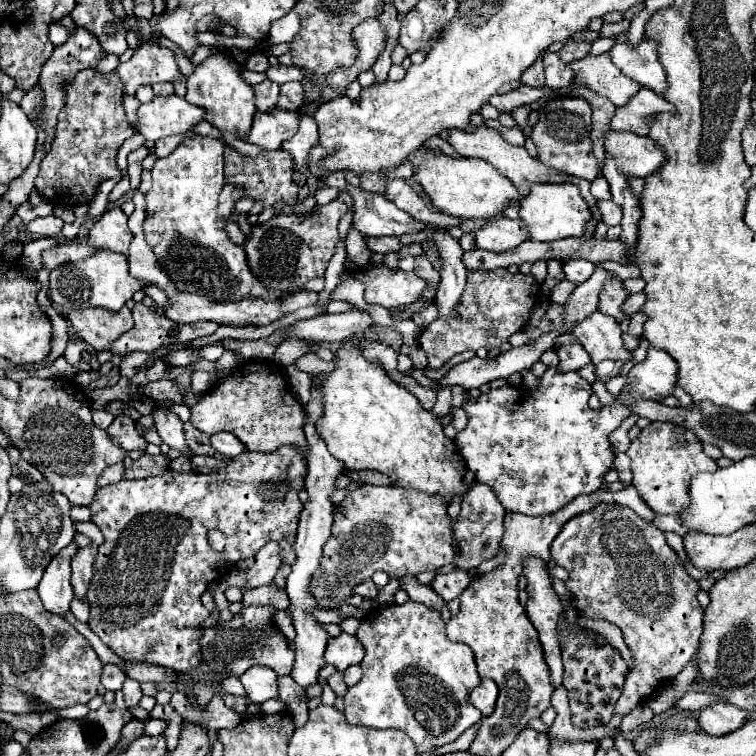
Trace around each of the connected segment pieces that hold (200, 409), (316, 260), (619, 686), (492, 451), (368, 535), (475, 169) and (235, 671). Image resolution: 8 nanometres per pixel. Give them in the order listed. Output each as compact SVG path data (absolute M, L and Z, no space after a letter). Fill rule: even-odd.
M249 361L235 369L229 377L217 381L193 407L191 425L199 431L213 435L219 431L233 433L247 451L273 453L279 447L297 447L303 455L309 453L309 443L305 441L303 423L305 413L299 401L291 395L287 387L287 377L283 367L271 361Z
M339 199L317 205L313 217L297 215L273 215L267 223L257 223L251 227L251 233L245 241L247 265L251 273L275 293L289 295L301 291L303 285L315 277L323 277L325 269L335 255L335 245L339 241L339 219L347 213L347 205Z
M569 639L561 647L561 655L563 655L563 667L565 667L563 685L569 691L573 725L581 729L591 729L595 725L609 723L615 711L615 703L623 693L625 677L629 673L619 651L615 651L611 645L595 647L583 639Z
M549 367L535 391L519 391L505 385L501 389L491 389L489 395L481 395L479 399L467 397L463 409L469 415L469 425L455 437L455 445L459 447L467 469L477 475L477 481L485 481L495 489L507 511L535 517L555 513L573 497L593 493L603 485L603 475L609 471L613 461L609 433L631 415L631 411L619 401L615 401L611 407L601 407L599 411L589 409L587 401L591 393L591 385L575 371L561 373L557 367Z
M363 485L351 491L341 507L345 511L335 513L331 537L323 549L323 575L311 587L319 609L329 609L327 599L331 597L349 597L357 581L369 579L375 571L417 575L449 565L455 557L447 503L441 495L419 493L417 489Z
M419 149L411 153L411 161L417 167L417 181L431 197L435 209L443 213L455 217L491 217L495 213L501 213L511 201L521 201L521 193L517 193L517 187L483 159L433 155L431 149Z
M251 605L241 613L233 615L231 621L219 621L213 627L205 627L201 635L201 655L205 665L215 673L225 673L241 677L247 669L255 665L265 665L277 675L291 675L293 669L293 651L287 645L285 635L273 621L275 607L257 607Z

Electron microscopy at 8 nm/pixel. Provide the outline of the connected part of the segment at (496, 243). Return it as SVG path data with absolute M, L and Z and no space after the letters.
M491 217L485 219L485 225L481 225L475 231L477 249L487 251L507 251L523 243L527 237L527 231L523 227L521 219L509 219L509 217Z

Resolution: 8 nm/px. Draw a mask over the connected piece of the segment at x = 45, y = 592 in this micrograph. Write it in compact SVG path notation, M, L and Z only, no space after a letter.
M69 543L53 561L47 565L41 583L37 585L37 593L43 601L43 607L55 615L67 615L69 603L73 599L71 585L71 555L77 551L75 543Z

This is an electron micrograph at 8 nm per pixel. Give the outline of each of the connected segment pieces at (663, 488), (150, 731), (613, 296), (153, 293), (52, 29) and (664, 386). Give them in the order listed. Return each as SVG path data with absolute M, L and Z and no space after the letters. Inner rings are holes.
M653 421L647 425L641 435L631 441L627 457L631 459L633 487L637 487L641 497L655 513L679 513L689 503L687 491L691 477L701 471L717 471L717 463L703 453L695 433L669 421Z
M149 719L149 721L145 721L143 735L161 735L163 729L165 729L165 721L163 719Z
M617 279L607 281L607 283L605 283L605 289L603 289L603 293L601 293L599 311L605 313L605 315L615 317L617 323L621 323L621 321L627 317L627 313L625 313L621 307L623 307L623 303L627 301L629 295L631 295L631 293L625 289L625 285L623 285L621 279L619 279L619 281L617 281Z
M149 283L149 285L145 285L143 289L141 289L145 295L149 295L159 307L167 307L167 303L169 303L169 299L167 299L167 293L161 289L161 287L157 287L157 285L153 285L153 283Z
M51 23L51 25L49 25L49 41L51 41L53 45L65 43L67 37L69 37L69 31L67 31L63 25L59 25L59 23Z
M657 347L647 349L645 361L633 365L627 375L627 385L623 393L645 399L661 399L671 395L677 381L677 363L669 353Z

